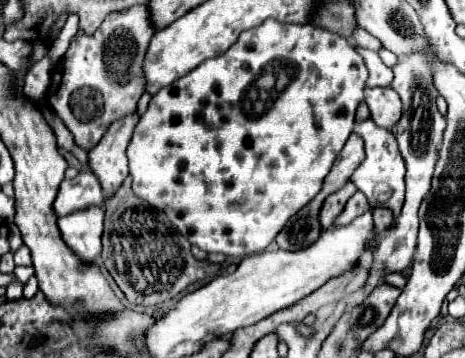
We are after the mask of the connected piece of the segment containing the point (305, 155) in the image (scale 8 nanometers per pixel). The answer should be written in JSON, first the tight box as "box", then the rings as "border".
{"box":[127,19,367,257],"border":[[[267,19],[263,25],[243,31],[243,35],[239,35],[239,39],[229,51],[225,51],[215,59],[203,61],[199,67],[195,67],[195,71],[189,71],[187,75],[179,77],[175,83],[163,87],[159,93],[153,95],[127,147],[129,175],[133,179],[131,189],[135,197],[163,211],[167,219],[191,245],[197,245],[207,253],[223,253],[225,257],[247,257],[253,253],[261,253],[281,233],[287,221],[321,191],[323,179],[327,177],[339,151],[343,149],[347,137],[353,131],[355,109],[363,97],[365,81],[367,81],[367,67],[363,67],[361,55],[347,39],[315,25],[283,25],[275,19]]]}

